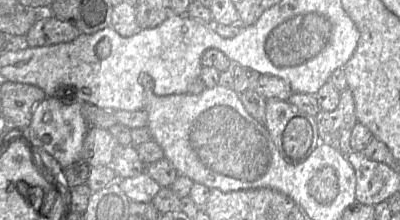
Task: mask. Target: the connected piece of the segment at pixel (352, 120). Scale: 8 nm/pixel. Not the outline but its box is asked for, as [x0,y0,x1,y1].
[315,88,357,155]

